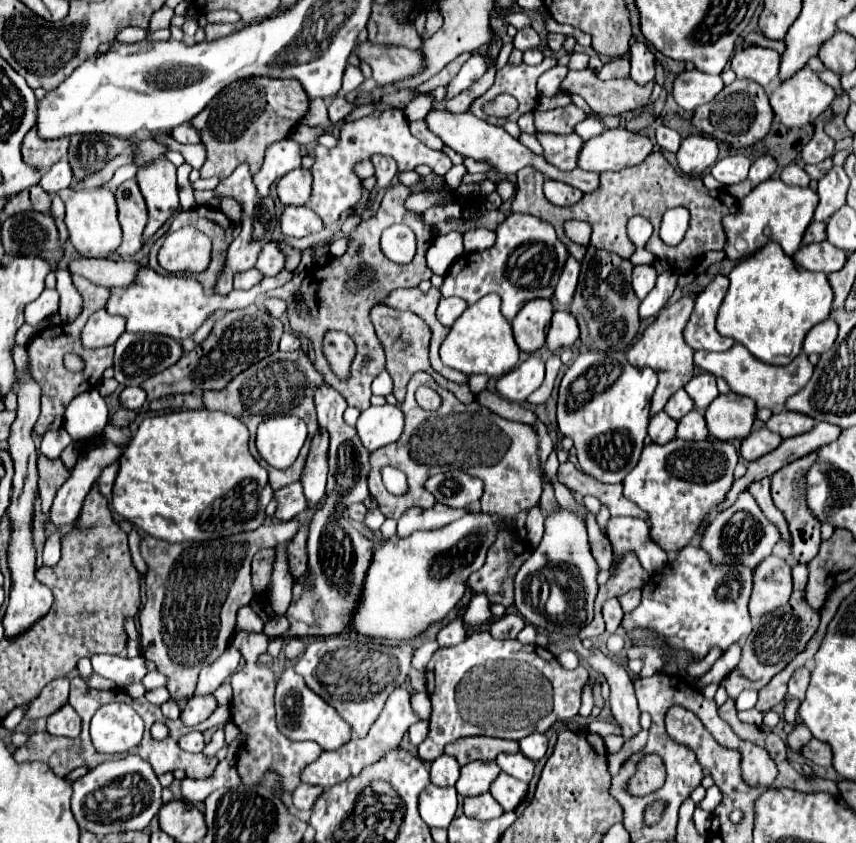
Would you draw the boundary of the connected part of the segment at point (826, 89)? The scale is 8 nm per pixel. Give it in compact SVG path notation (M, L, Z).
M802 67L770 93L770 105L780 123L802 127L814 123L830 107L834 97L836 91L830 85L822 83L812 69Z

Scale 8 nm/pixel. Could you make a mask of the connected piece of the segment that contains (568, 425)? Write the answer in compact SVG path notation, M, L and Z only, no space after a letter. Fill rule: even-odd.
M586 351L566 369L558 393L558 429L570 437L578 451L580 469L600 483L620 483L638 463L650 419L650 399L656 389L656 373L648 367L636 369L618 351Z

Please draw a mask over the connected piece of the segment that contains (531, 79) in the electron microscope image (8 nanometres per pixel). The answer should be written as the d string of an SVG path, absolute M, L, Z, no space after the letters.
M546 57L546 59L544 59L540 65L536 65L536 67L530 67L530 65L526 65L526 63L520 63L518 67L506 63L506 67L502 67L502 69L496 73L496 83L488 89L488 93L484 93L482 97L474 99L474 103L470 105L468 111L470 111L472 115L484 119L484 121L490 121L490 117L482 113L482 103L494 99L494 97L500 95L500 93L510 93L510 95L514 95L514 97L518 99L518 103L520 103L520 107L518 107L518 111L514 113L514 117L508 117L508 119L514 119L514 121L516 121L516 119L518 119L520 115L524 115L526 111L534 111L534 107L536 107L536 103L538 103L536 81L538 81L538 77L540 77L544 71L552 69L554 65L556 65L556 59L554 59L554 57Z

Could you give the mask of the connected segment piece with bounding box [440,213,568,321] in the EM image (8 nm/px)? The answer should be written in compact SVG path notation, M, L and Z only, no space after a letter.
M510 213L508 219L496 231L496 243L486 251L474 251L460 255L444 275L440 287L442 297L462 297L468 305L474 305L488 293L496 293L502 299L502 315L512 321L516 313L532 299L554 295L560 267L568 257L566 247L558 241L554 227L534 215Z

